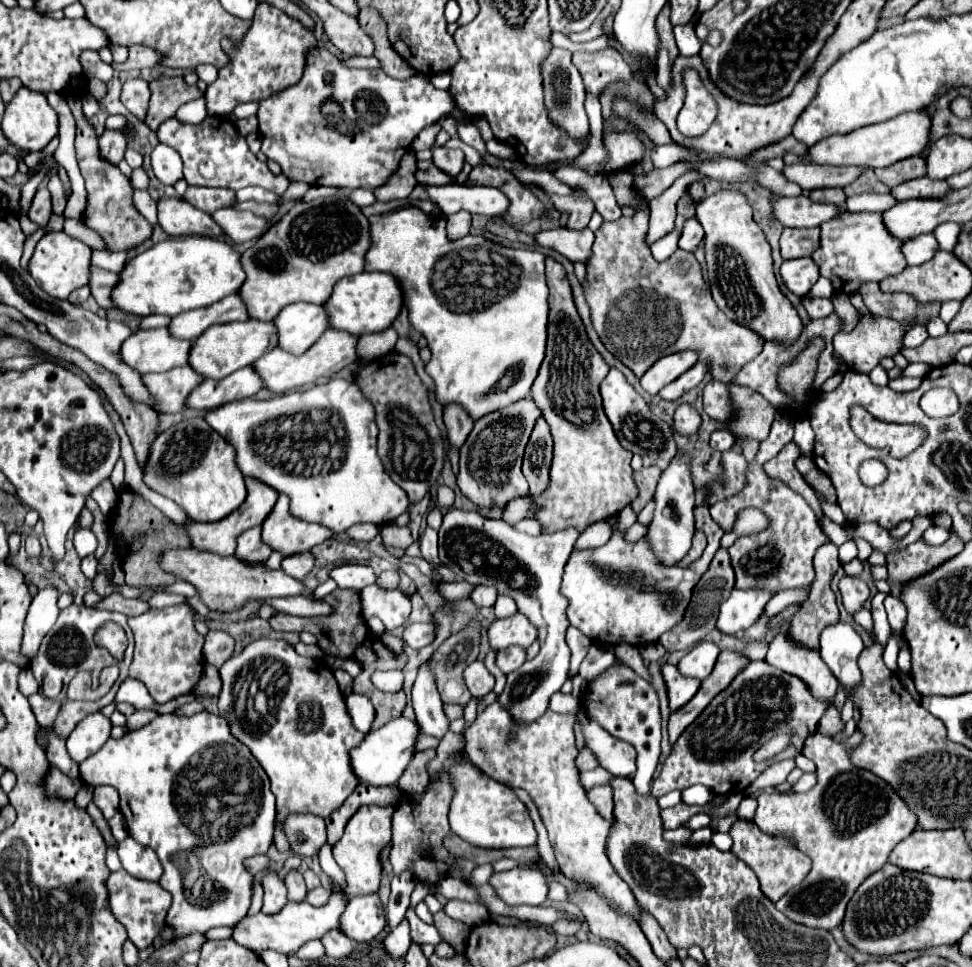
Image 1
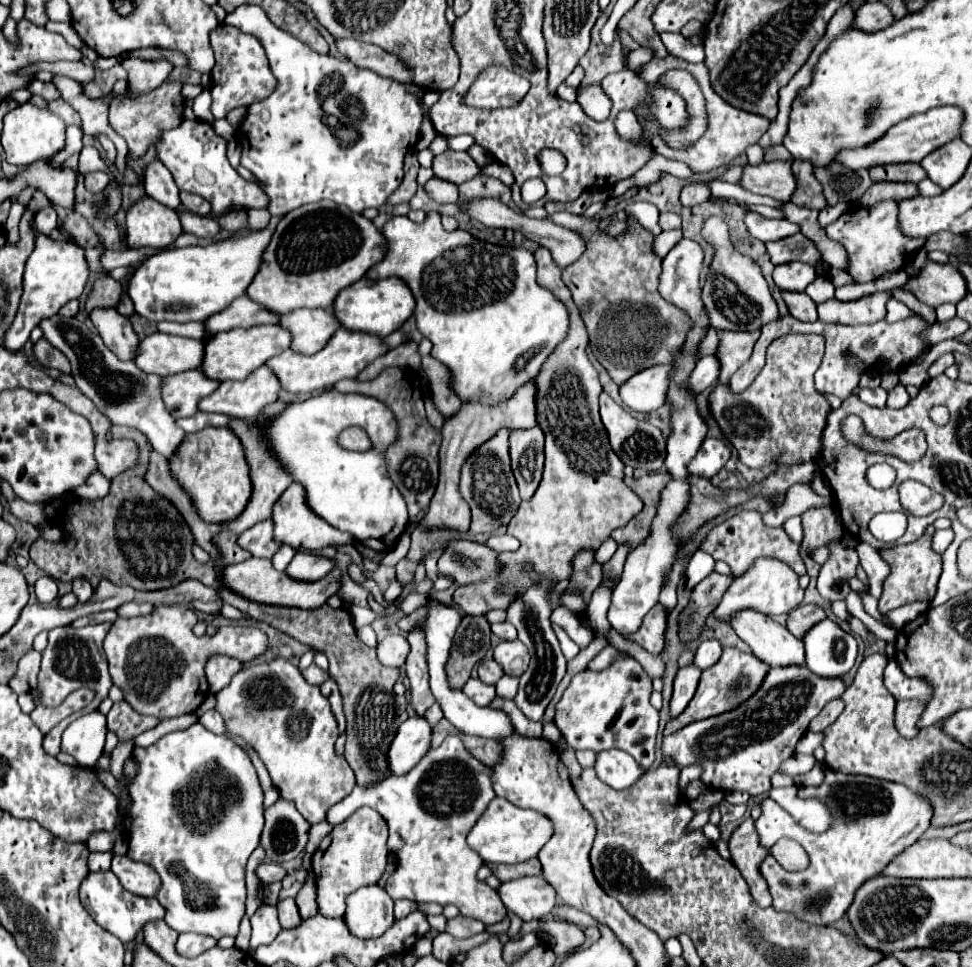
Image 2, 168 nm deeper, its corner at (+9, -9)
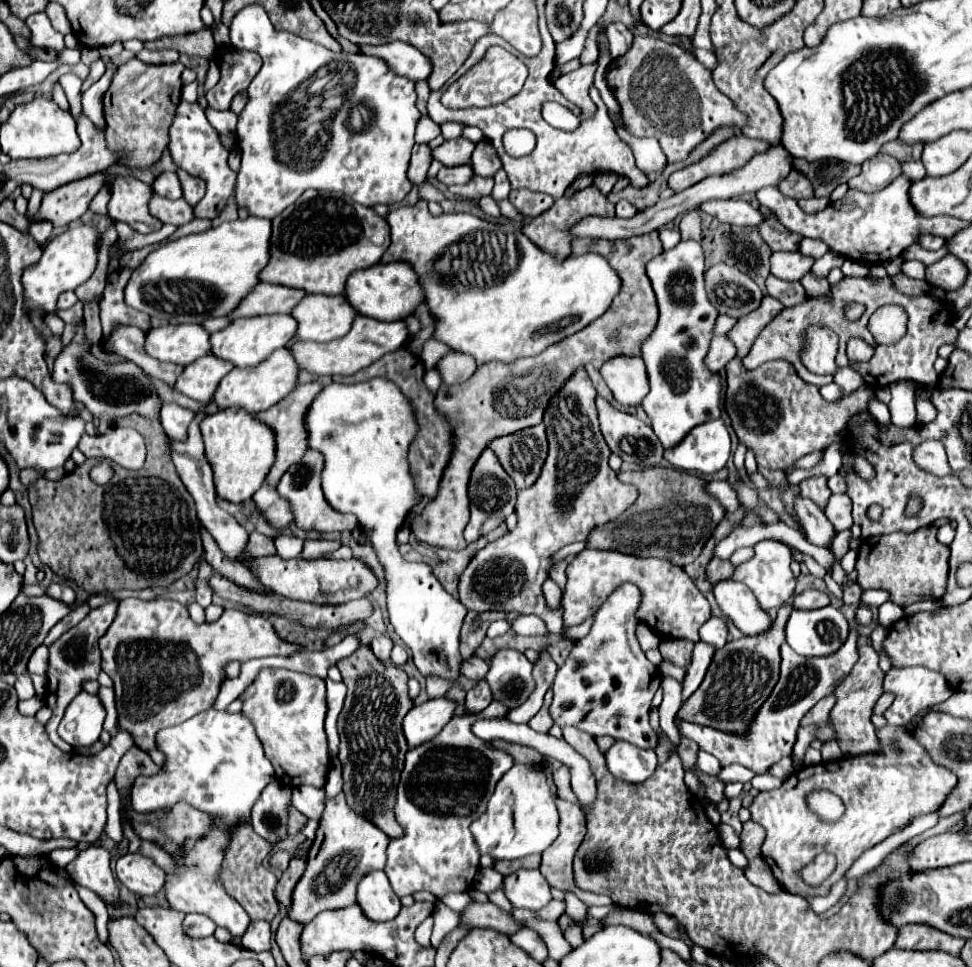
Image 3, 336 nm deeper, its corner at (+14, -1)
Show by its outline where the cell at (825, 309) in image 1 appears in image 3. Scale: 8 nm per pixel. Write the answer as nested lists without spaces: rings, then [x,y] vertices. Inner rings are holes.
[[[770,275],[766,279],[766,289],[768,289],[768,295],[778,299],[784,307],[798,305],[806,299],[806,291],[802,289],[800,281],[782,281],[782,279]]]

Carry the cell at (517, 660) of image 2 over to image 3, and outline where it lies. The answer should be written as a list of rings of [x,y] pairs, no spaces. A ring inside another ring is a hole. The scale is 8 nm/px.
[[[500,649],[494,653],[486,675],[494,699],[504,703],[508,709],[522,705],[522,701],[526,701],[534,691],[532,667],[534,665],[516,649]]]

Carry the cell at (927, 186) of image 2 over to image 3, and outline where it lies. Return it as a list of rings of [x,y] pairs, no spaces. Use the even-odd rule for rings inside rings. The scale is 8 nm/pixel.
[[[904,161],[902,163],[902,173],[906,177],[910,177],[912,181],[920,181],[920,179],[926,177],[926,169],[924,169],[924,165],[920,161]]]

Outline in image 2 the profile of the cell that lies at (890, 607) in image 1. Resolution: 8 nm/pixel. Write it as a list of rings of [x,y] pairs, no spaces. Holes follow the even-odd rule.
[[[915,601],[911,605],[903,605],[899,609],[893,609],[891,613],[885,613],[885,619],[895,627],[895,629],[903,629],[903,625],[915,621],[921,613],[925,613],[929,605],[923,601]]]

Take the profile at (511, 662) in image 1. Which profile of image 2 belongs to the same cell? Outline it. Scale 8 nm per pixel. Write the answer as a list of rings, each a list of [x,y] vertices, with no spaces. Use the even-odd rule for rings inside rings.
[[[495,659],[481,661],[477,671],[479,671],[479,679],[487,685],[495,685],[499,681],[499,677],[503,677],[503,667],[499,667]]]

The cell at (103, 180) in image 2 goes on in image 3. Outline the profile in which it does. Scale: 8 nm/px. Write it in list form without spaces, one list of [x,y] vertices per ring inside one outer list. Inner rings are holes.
[[[96,173],[78,181],[70,181],[68,185],[54,189],[54,193],[44,193],[40,209],[34,217],[30,217],[30,223],[46,219],[54,227],[64,227],[80,219],[88,211],[94,195],[102,189],[102,183],[104,175]]]

